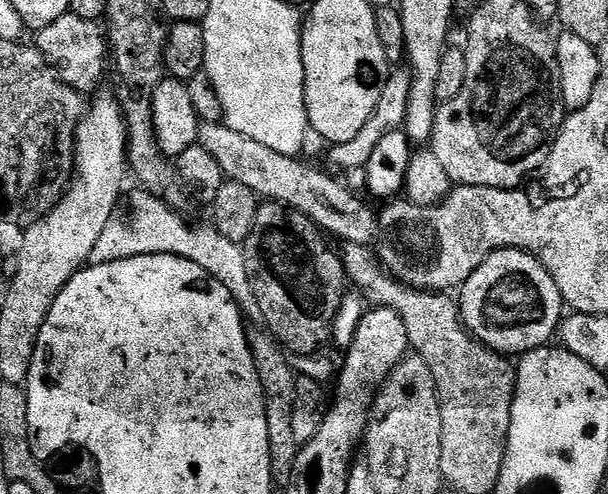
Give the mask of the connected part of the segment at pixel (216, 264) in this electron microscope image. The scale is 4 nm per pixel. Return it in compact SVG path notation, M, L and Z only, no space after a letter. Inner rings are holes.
M137 189L130 195L130 205L132 215L130 223L126 223L121 217L110 219L108 225L104 227L104 232L100 233L100 238L96 241L95 248L89 254L89 264L91 266L107 264L111 261L128 260L136 256L150 255L172 255L184 257L185 260L192 261L193 264L200 266L205 272L222 285L232 294L234 302L242 311L243 318L254 327L264 325L264 315L261 312L260 305L256 302L255 294L252 291L251 282L248 281L247 266L244 262L242 246L226 239L222 234L211 226L192 227L182 218L178 217L159 196L151 194L145 189Z

